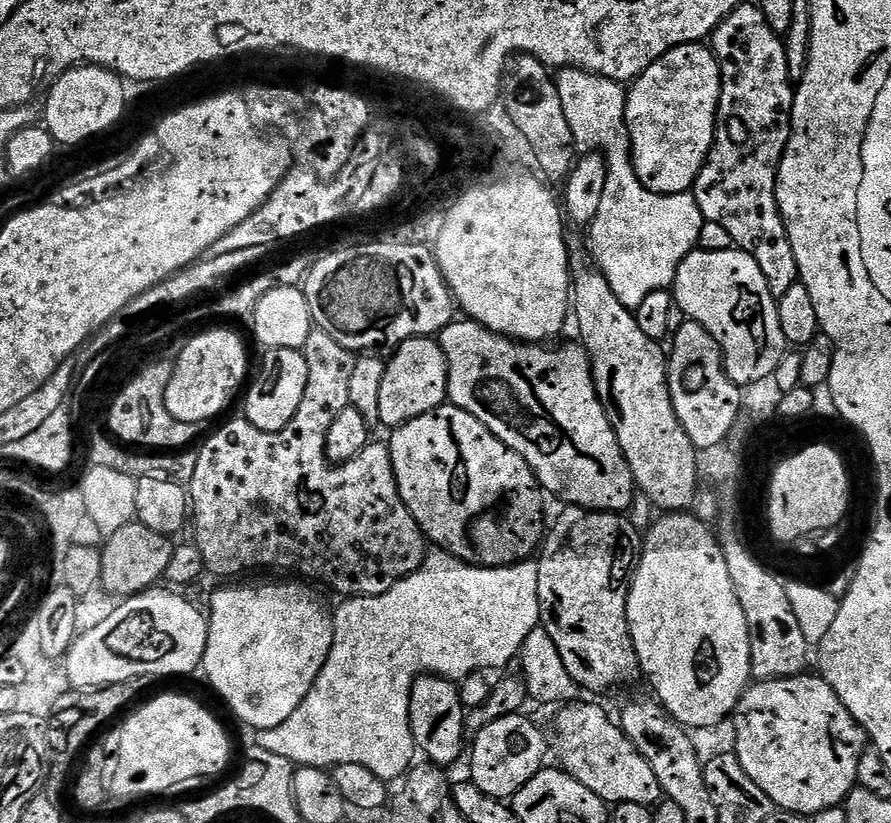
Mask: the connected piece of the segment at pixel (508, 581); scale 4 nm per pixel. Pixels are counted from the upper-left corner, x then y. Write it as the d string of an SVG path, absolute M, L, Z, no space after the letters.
M432 550L425 555L422 566L414 570L414 574L390 586L386 594L341 599L332 617L334 642L330 646L330 658L326 658L326 666L322 666L314 686L310 686L310 694L302 698L298 710L294 710L282 726L257 731L255 747L273 750L316 748L325 765L357 764L366 766L366 770L374 773L379 780L399 781L413 767L414 758L418 756L408 725L410 690L417 678L442 676L459 682L479 670L488 670L484 668L506 667L519 651L518 668L532 702L564 706L577 701L582 689L567 673L546 630L539 627L539 569L539 563L534 560L520 561L509 568L479 568L449 552Z

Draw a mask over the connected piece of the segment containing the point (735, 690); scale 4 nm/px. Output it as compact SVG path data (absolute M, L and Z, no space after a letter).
M673 512L659 517L647 529L646 539L642 544L640 562L636 566L632 577L632 588L628 591L628 625L634 642L634 650L638 654L641 673L652 683L655 699L664 705L673 720L684 725L689 730L695 728L712 728L724 719L731 717L736 711L736 703L744 697L752 680L752 667L750 666L750 634L746 626L746 614L742 614L742 602L738 602L738 594L734 594L734 582L730 582L730 570L726 570L726 558L720 548L720 541L714 535L705 521L692 514Z

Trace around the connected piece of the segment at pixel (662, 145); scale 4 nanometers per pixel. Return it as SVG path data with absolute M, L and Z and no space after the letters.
M683 44L677 48L672 48L662 58L658 58L647 70L631 81L627 89L628 101L626 102L626 126L630 134L632 143L632 165L646 190L650 190L659 196L673 196L679 192L689 191L695 185L698 174L702 166L708 160L708 155L712 149L712 143L716 141L716 112L720 109L720 91L722 90L722 78L720 77L720 63L716 61L716 56L712 53L711 47L699 44Z

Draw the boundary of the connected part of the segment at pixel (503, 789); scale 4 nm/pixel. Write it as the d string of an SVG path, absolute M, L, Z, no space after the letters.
M517 714L508 717L500 717L497 721L490 722L480 732L475 733L473 742L470 744L470 756L472 752L472 776L471 783L478 785L486 794L490 794L499 800L508 800L530 782L545 767L544 761L544 736L524 717L524 714Z

